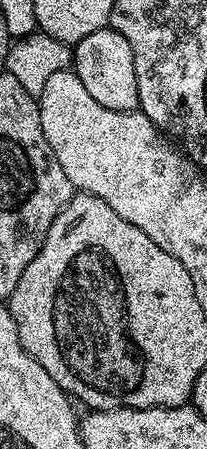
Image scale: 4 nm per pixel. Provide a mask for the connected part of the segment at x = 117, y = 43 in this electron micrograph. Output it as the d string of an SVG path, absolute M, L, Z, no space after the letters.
M105 27L93 31L80 39L72 49L72 71L84 83L84 91L100 103L100 107L132 113L138 109L138 88L136 87L136 67L132 47L124 35L115 29Z

